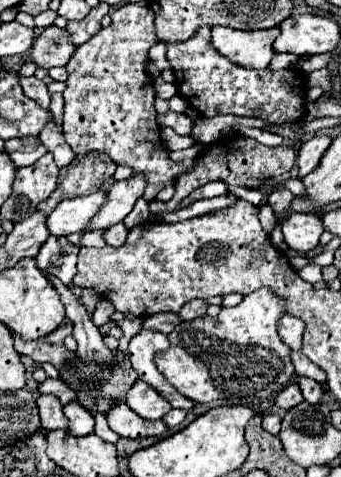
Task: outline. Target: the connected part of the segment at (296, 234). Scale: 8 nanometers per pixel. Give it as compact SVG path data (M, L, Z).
M303 212L291 214L287 220L283 220L281 228L283 228L283 236L285 236L287 246L297 252L309 252L309 250L317 248L319 236L325 230L321 216L303 214Z

